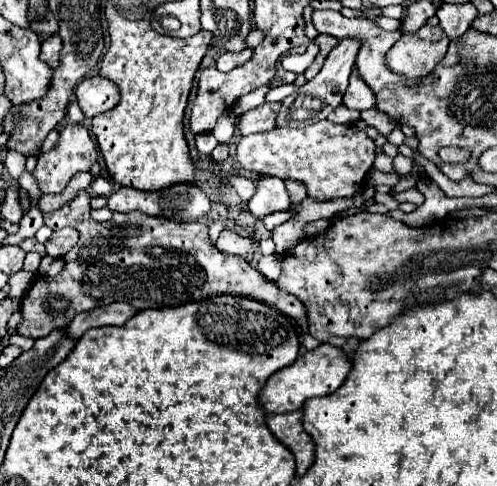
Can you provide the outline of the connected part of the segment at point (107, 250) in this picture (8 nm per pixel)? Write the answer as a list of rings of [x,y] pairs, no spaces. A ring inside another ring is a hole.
[[[80,191],[70,203],[60,207],[58,211],[52,213],[52,223],[54,225],[70,225],[80,233],[78,243],[70,253],[66,253],[64,259],[64,269],[56,277],[46,277],[38,275],[36,281],[32,283],[30,291],[22,299],[22,321],[16,327],[16,333],[28,335],[32,339],[40,339],[48,335],[52,329],[66,327],[74,315],[94,309],[98,305],[108,305],[116,301],[126,301],[134,305],[138,311],[150,309],[150,307],[178,307],[186,305],[198,299],[206,299],[212,295],[248,295],[256,301],[262,301],[270,305],[272,309],[278,309],[284,315],[290,315],[294,319],[302,321],[302,327],[306,329],[306,311],[304,305],[296,297],[290,297],[290,293],[282,291],[276,287],[274,281],[268,281],[252,269],[246,259],[236,257],[236,255],[224,255],[220,253],[208,239],[208,227],[204,223],[176,223],[160,217],[146,217],[144,213],[114,213],[114,217],[106,223],[94,221],[90,217],[90,195],[86,191]]]

